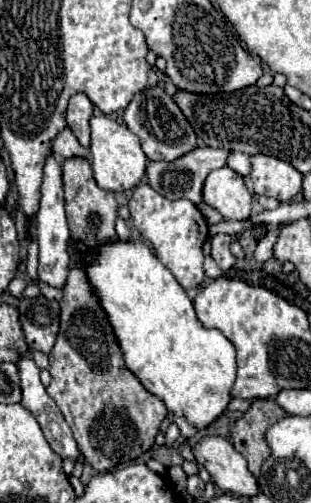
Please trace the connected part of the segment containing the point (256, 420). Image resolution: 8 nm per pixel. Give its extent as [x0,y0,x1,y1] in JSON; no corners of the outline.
[230,400,286,476]

